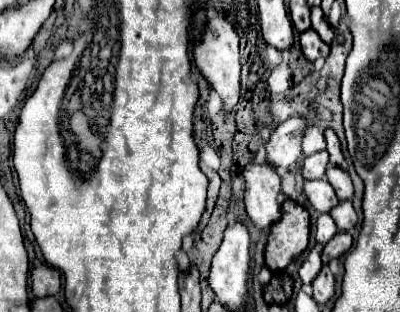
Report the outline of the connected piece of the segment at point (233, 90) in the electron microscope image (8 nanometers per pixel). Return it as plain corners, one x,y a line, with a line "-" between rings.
213,17
207,23
207,31
203,39
195,45
195,63
209,87
219,95
223,103
223,111
231,113
239,101
239,81
241,81
241,65
239,65
239,35
235,33
233,23
223,17

